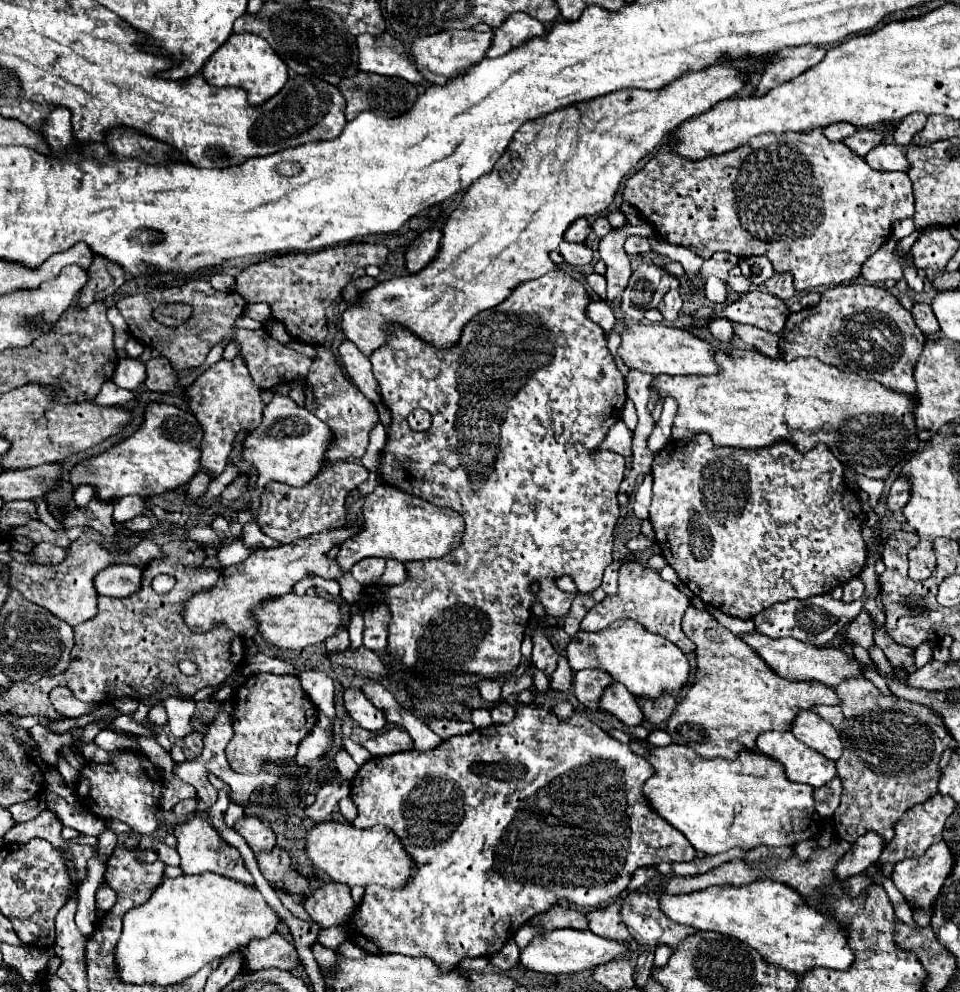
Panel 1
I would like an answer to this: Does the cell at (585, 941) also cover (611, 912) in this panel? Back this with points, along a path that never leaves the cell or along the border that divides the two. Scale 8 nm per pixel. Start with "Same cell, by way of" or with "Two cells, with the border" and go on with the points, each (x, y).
Two cells, with the border (589, 930), (592, 931), (592, 933), (598, 935), (598, 937), (616, 940), (617, 942), (623, 943), (625, 946), (628, 946), (629, 952)

